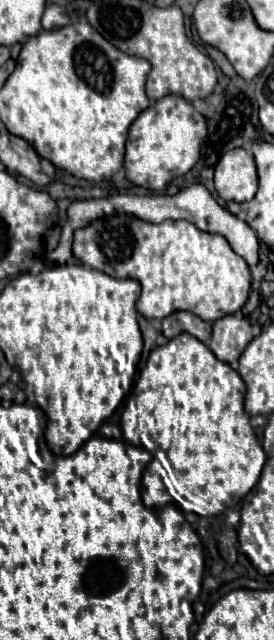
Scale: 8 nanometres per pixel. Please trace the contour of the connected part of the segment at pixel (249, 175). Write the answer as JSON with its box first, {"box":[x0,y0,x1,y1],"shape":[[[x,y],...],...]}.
{"box":[214,148,258,202],"shape":[[[236,148],[224,154],[224,158],[216,166],[214,184],[216,184],[216,192],[226,202],[252,200],[258,190],[254,156],[248,154],[244,148]]]}

